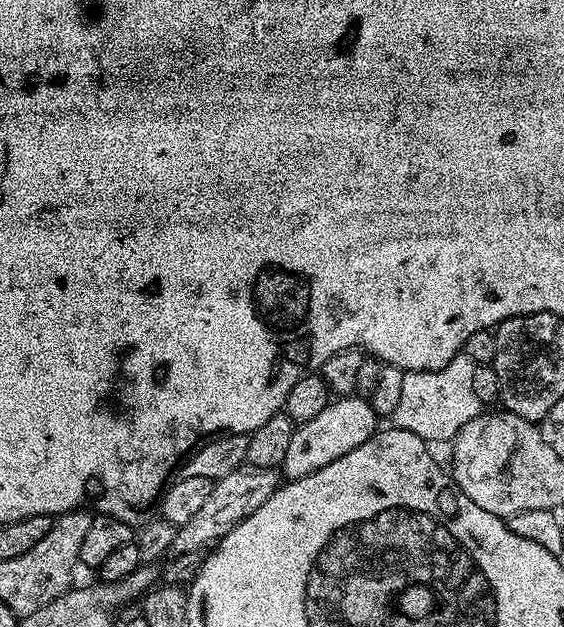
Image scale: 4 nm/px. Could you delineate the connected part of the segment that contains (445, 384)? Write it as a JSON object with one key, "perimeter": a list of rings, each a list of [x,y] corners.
{"perimeter":[[[461,352],[445,368],[406,371],[402,378],[400,401],[391,415],[391,420],[397,424],[396,429],[416,435],[420,441],[425,441],[429,444],[443,440],[445,442],[452,441],[461,427],[468,423],[469,420],[475,419],[483,408],[483,403],[479,401],[473,389],[473,372],[475,368],[475,363],[469,360],[467,354]]]}

